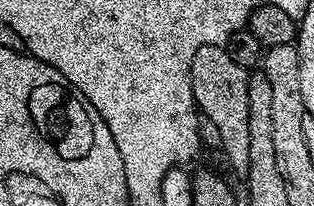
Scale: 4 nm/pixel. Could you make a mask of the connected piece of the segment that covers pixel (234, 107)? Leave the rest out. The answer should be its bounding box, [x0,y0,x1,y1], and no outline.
[190,43,248,173]

